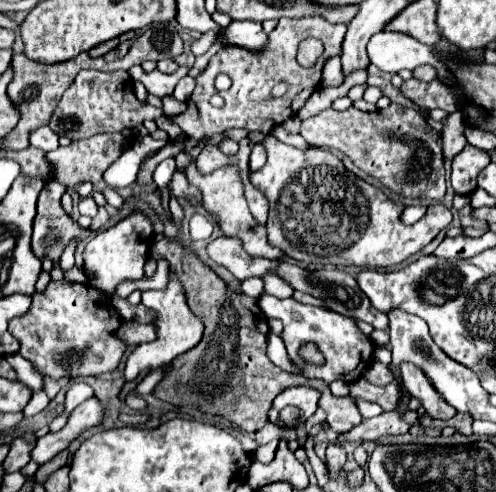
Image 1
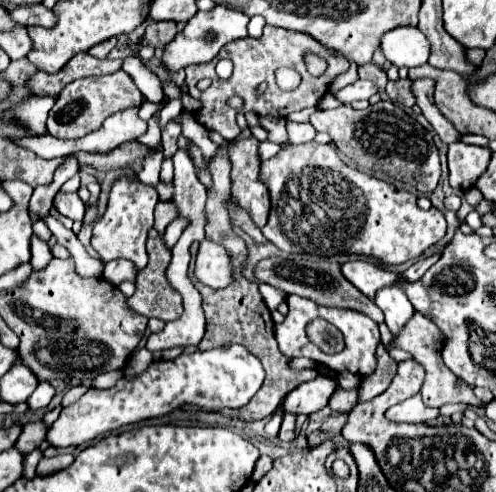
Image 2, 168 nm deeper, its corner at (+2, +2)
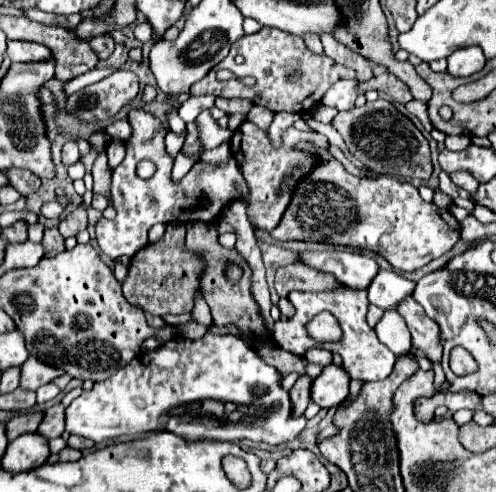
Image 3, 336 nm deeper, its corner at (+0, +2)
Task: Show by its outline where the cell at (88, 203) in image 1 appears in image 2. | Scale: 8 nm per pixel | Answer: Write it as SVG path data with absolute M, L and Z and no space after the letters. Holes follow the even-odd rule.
M60 192L54 198L54 208L58 210L58 214L72 218L74 222L82 222L84 218L84 202L80 200L80 196L76 192Z

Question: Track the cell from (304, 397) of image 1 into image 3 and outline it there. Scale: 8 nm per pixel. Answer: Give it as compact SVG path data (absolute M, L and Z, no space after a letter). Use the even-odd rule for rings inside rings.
M328 366L322 370L318 378L312 382L312 402L316 402L320 408L332 408L338 406L346 396L348 396L348 384L350 378L344 372L344 368L338 366Z

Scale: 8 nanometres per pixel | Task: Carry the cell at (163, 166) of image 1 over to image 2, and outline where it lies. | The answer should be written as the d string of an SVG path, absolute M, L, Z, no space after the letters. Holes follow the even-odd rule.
M168 122L164 128L162 128L162 146L164 146L164 158L168 158L168 156L172 156L176 150L178 150L178 144L176 144L176 140L178 140L178 136L182 134L182 130L180 130L180 124L178 122Z

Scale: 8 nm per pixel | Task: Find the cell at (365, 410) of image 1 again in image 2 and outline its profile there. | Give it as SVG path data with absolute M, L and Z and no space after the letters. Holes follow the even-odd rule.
M350 372L338 374L337 380L339 385L344 389L357 388L360 385L360 377Z

